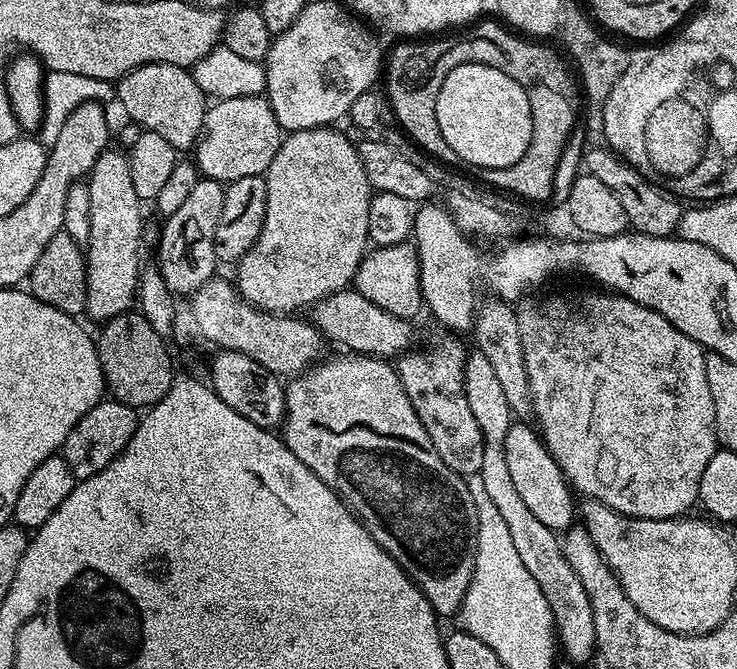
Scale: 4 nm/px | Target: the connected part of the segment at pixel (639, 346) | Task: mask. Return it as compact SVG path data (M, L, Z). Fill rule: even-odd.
M611 290L596 291L600 292L580 292L577 296L548 296L545 300L529 299L524 302L529 304L521 303L516 308L518 334L522 334L522 354L526 358L526 374L530 378L535 423L544 444L563 470L565 480L581 497L606 502L606 506L634 520L675 520L683 517L687 513L684 511L699 501L702 474L710 458L718 450L714 398L710 398L710 382L706 382L705 349L698 342L686 338L682 330L666 322L662 314L634 302L629 296L621 296Z

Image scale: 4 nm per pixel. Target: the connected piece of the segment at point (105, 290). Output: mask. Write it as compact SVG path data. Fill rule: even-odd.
M103 152L98 162L94 162L86 180L90 190L90 238L86 245L86 312L97 322L112 320L118 314L129 311L138 300L138 281L142 267L140 248L142 249L146 221L140 213L142 201L134 191L134 178L130 178L130 162L127 155L120 152Z

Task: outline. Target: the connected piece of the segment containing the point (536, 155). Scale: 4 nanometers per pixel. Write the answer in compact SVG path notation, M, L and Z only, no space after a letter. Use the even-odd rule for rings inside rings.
M531 85L528 88L528 101L532 107L532 137L530 146L526 146L526 154L514 162L514 166L506 166L508 169L508 186L505 193L510 194L516 188L512 196L530 202L534 196L544 196L547 201L552 200L554 180L561 161L562 152L566 149L568 139L572 131L578 125L578 116L572 109L573 101L569 97L558 94L546 86Z

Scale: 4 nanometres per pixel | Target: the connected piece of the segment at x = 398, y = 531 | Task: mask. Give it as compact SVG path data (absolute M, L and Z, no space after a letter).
M340 354L344 356L328 356L312 365L312 367L301 372L299 376L293 376L287 381L284 389L285 414L282 423L282 439L284 444L298 462L310 466L326 486L330 486L340 496L340 499L347 504L357 520L364 525L365 530L402 566L402 570L422 590L422 594L430 602L430 606L435 610L437 617L455 617L459 613L462 602L466 598L466 590L470 586L470 578L474 574L474 562L476 561L476 539L478 538L478 514L474 510L474 498L468 489L468 482L465 477L458 475L434 450L430 442L430 434L426 434L426 426L418 418L414 406L410 406L410 398L406 398L406 390L400 381L400 375L395 367L387 359L378 356L362 356L359 354Z

